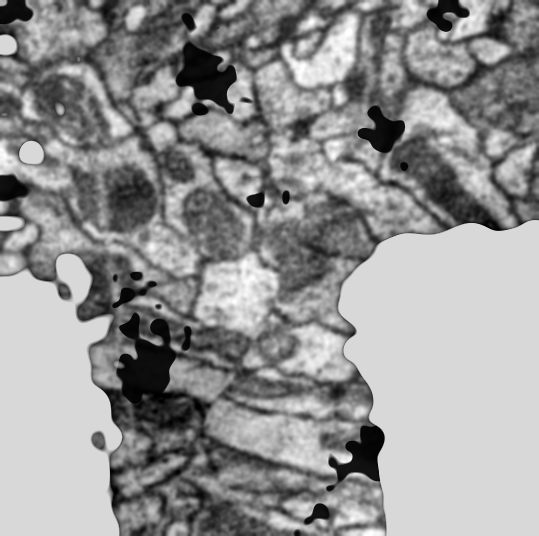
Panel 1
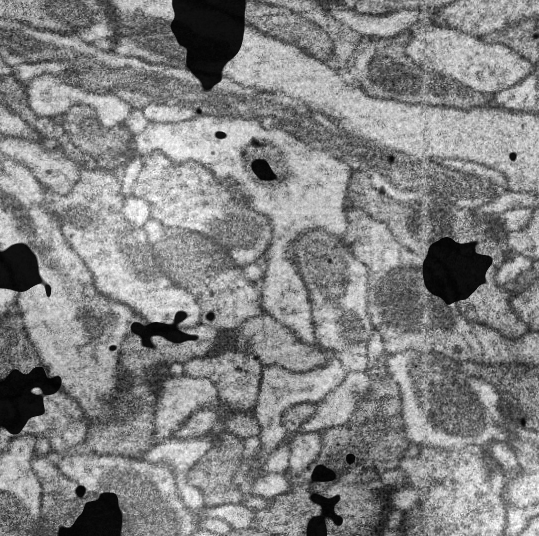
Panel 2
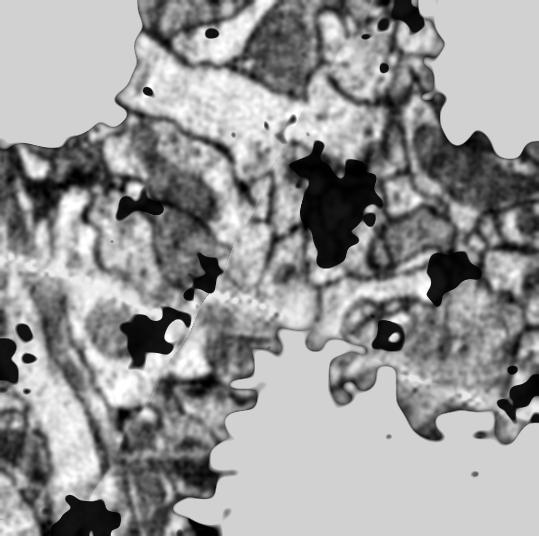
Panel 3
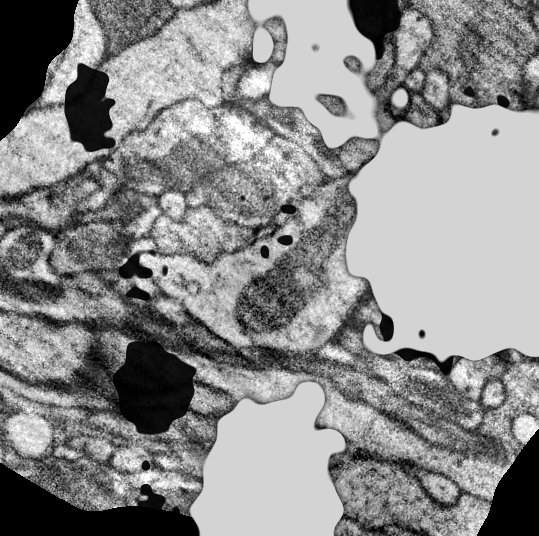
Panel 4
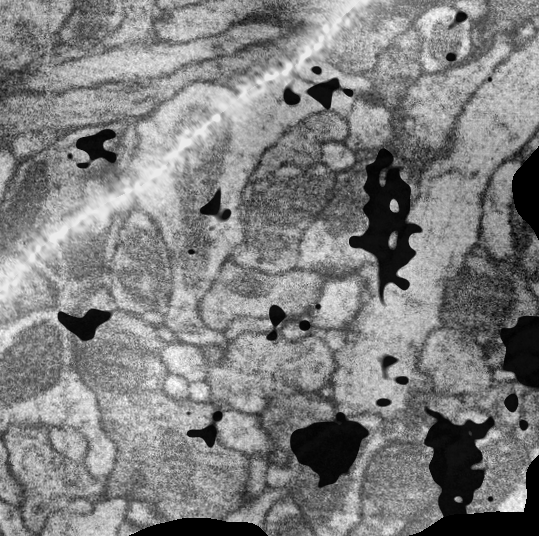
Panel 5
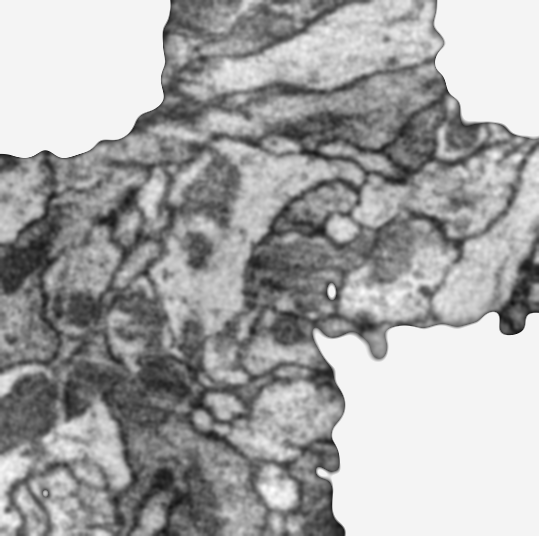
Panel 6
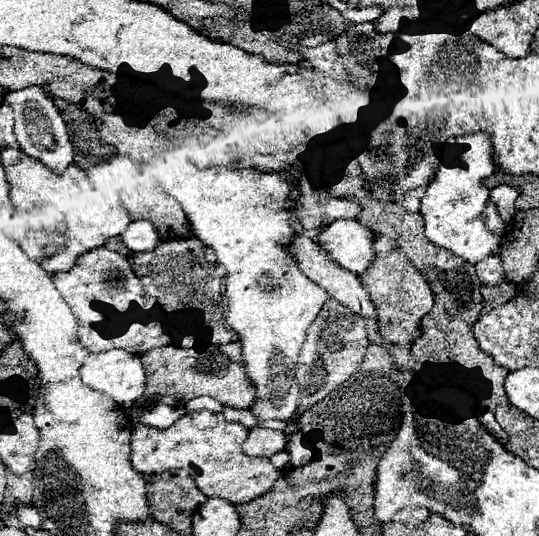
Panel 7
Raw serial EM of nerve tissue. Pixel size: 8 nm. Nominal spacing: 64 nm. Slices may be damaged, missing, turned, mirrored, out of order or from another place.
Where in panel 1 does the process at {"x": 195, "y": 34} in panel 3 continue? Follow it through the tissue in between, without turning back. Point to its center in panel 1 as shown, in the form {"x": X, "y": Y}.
{"x": 514, "y": 173}

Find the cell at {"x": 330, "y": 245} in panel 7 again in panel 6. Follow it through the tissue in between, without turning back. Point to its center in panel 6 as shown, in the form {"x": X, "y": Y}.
{"x": 127, "y": 223}

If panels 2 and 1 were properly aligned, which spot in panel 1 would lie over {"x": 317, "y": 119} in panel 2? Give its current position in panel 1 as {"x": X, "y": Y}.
{"x": 233, "y": 362}

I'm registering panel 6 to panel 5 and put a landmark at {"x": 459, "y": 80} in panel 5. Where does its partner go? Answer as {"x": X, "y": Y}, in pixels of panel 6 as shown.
{"x": 474, "y": 164}

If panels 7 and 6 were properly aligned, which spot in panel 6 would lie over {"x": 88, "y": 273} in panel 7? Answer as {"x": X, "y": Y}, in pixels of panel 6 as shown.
{"x": 420, "y": 246}

